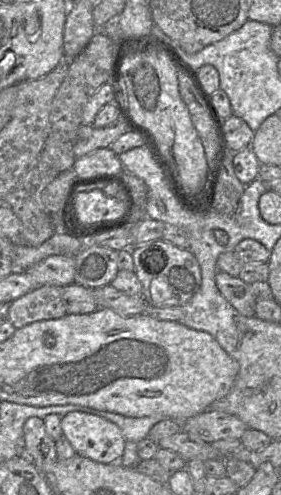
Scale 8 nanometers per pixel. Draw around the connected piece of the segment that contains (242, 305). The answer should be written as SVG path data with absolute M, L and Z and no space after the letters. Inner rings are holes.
M217 271L215 282L224 298L241 315L246 317L255 316L257 298L252 292L250 284L222 271Z

